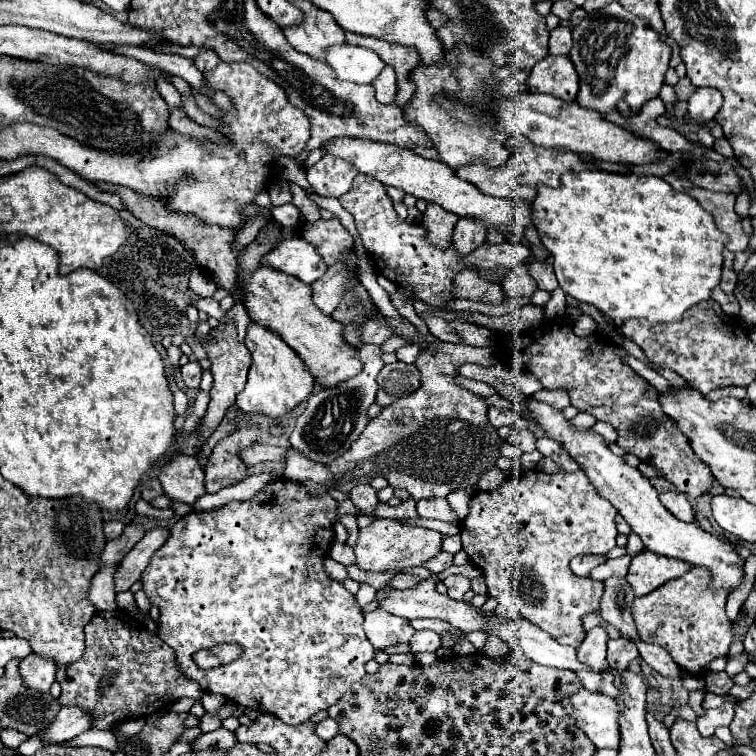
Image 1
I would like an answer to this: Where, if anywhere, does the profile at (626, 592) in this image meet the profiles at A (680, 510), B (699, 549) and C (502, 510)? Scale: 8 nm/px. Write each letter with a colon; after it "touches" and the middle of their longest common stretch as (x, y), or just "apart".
A: apart
B: apart
C: touches (600, 596)

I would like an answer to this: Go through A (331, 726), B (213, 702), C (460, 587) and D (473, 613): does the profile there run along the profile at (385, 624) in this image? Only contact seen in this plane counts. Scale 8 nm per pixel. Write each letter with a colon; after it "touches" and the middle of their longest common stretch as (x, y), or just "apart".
A: apart
B: apart
C: apart
D: touches (394, 614)

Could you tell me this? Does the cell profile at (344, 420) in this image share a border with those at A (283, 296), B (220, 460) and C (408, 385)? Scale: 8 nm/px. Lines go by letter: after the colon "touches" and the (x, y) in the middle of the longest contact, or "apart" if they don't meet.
A: touches (351, 376)
B: apart
C: touches (377, 382)

